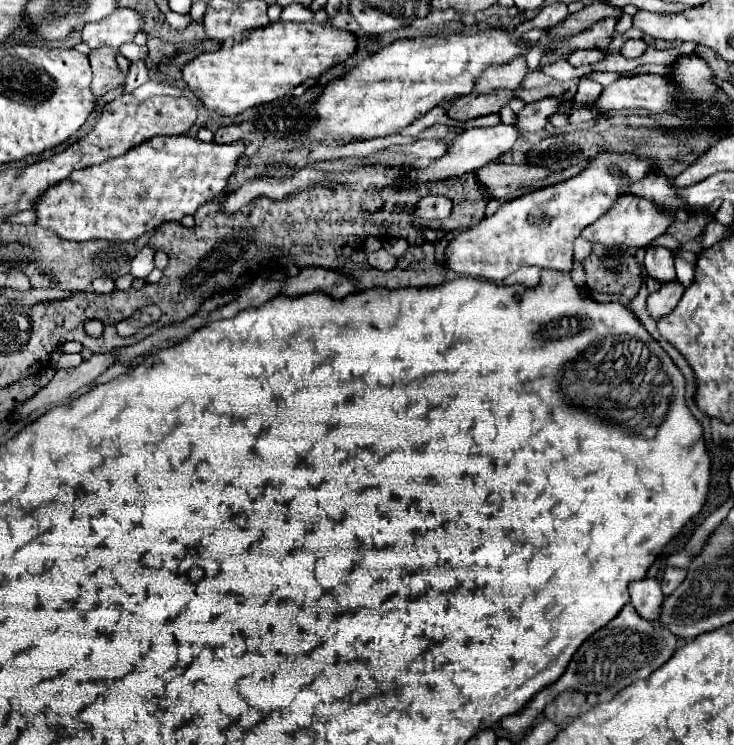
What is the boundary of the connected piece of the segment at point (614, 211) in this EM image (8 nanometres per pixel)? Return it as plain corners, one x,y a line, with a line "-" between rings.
622,196
618,204
614,204
608,214
604,214
600,220
596,220
594,224
590,224
588,228
584,228
582,238
588,242
600,242
606,246
612,244
626,244
626,246
634,246
634,248
646,248
654,238
662,236
664,230
674,222
672,216
664,216
660,212
660,208
644,198
638,196

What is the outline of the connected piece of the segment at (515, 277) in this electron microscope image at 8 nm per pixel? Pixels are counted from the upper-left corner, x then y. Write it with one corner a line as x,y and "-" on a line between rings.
520,268
506,278
506,284
524,284
526,288
536,288
540,284
538,268

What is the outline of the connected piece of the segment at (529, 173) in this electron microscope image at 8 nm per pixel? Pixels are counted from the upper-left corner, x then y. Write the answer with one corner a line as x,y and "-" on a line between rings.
486,164
480,170
476,170
476,180
488,200
500,200
506,198
508,194
528,186
534,180
546,178
548,172
546,168
532,168
526,164

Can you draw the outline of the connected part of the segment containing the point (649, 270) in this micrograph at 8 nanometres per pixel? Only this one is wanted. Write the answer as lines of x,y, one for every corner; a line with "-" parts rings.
658,246
658,248
648,248
646,250
646,260
644,260
646,274
660,284
668,284
676,278
674,274
674,256
670,250

